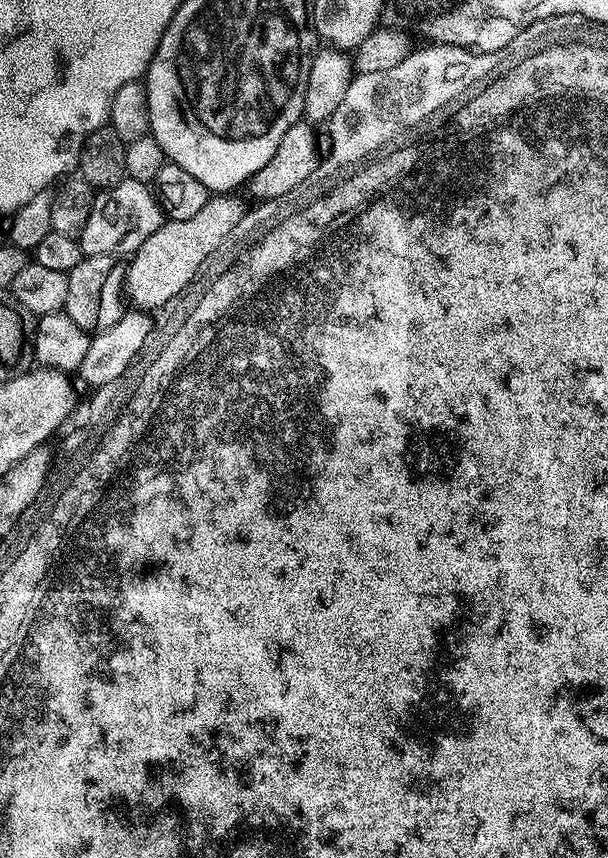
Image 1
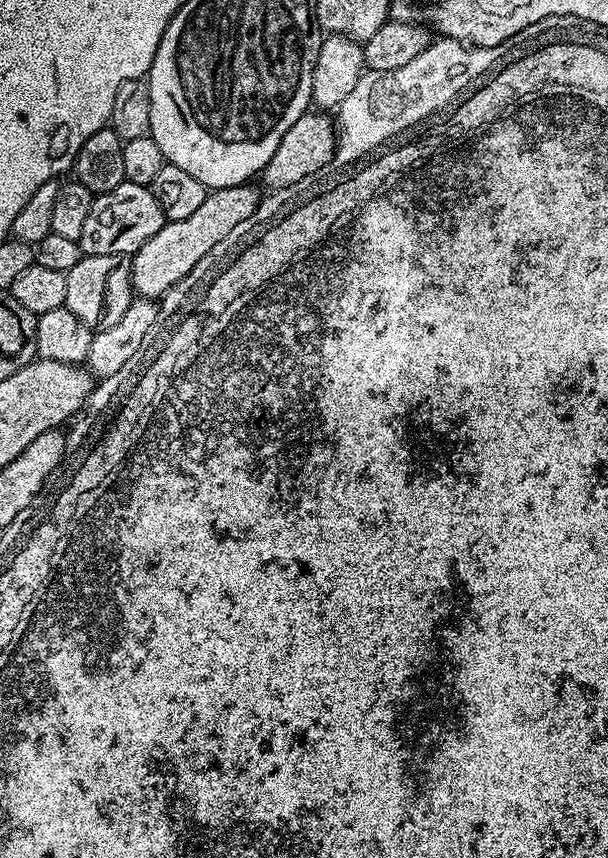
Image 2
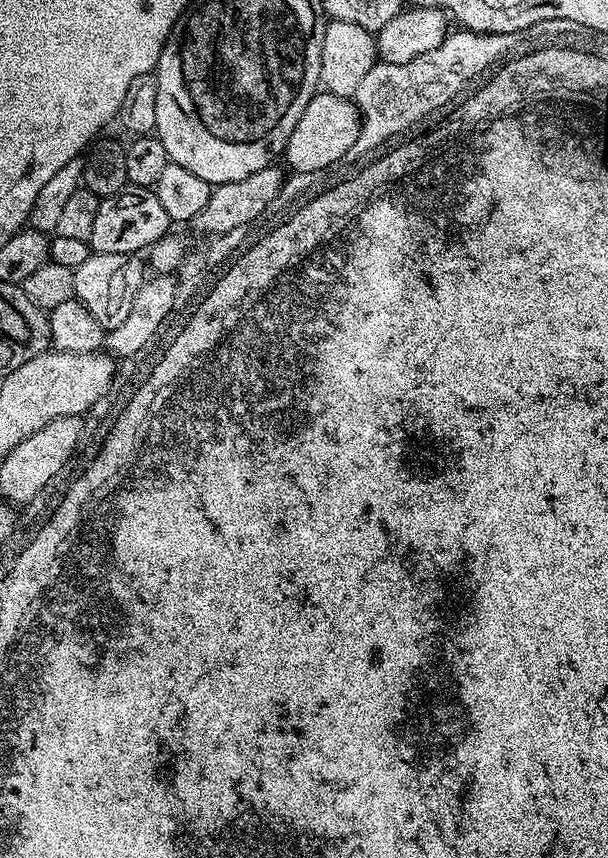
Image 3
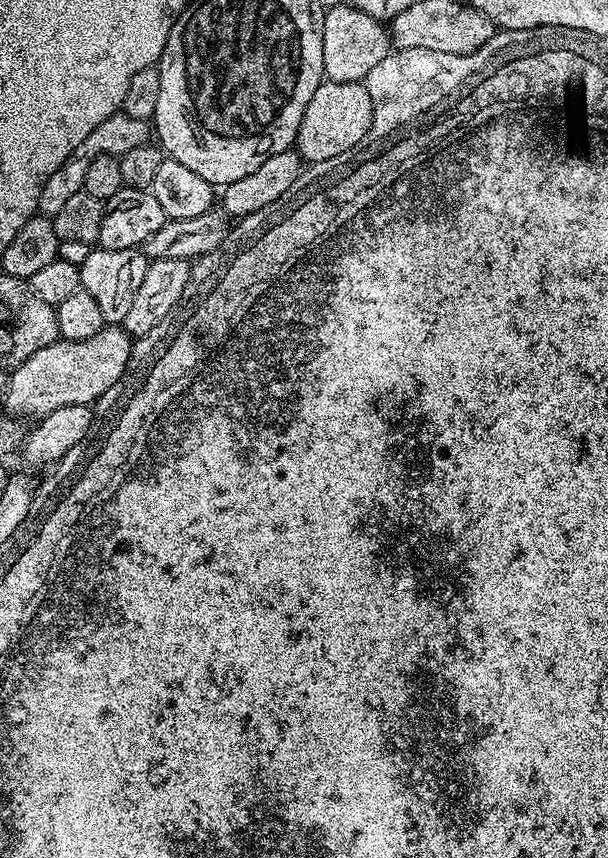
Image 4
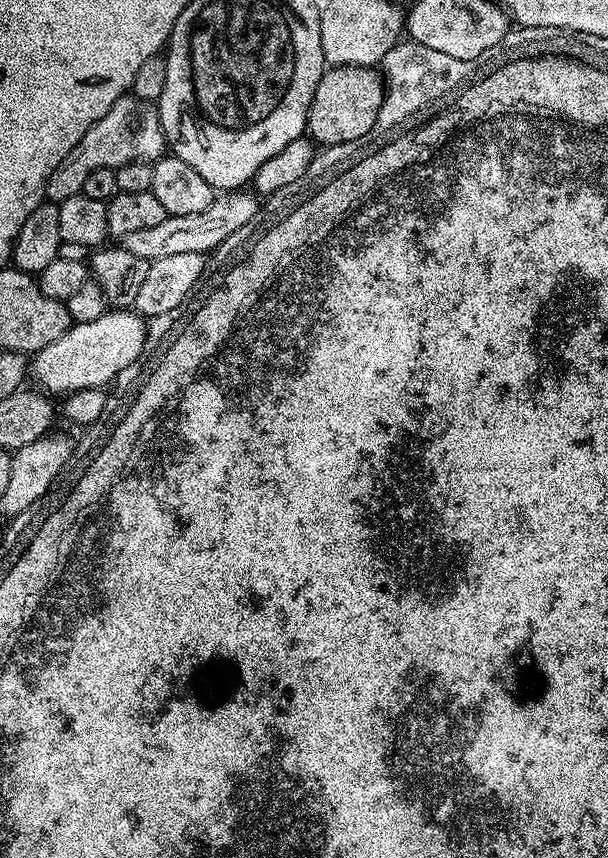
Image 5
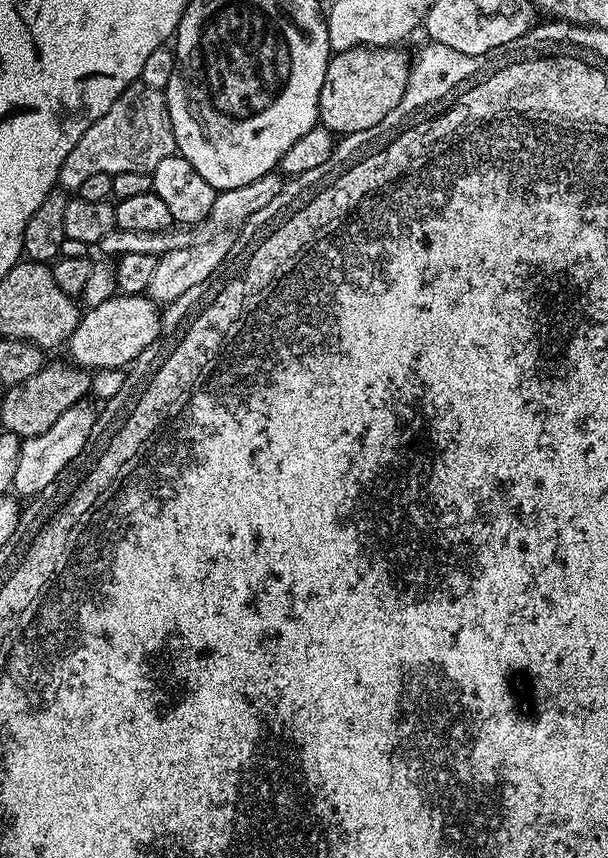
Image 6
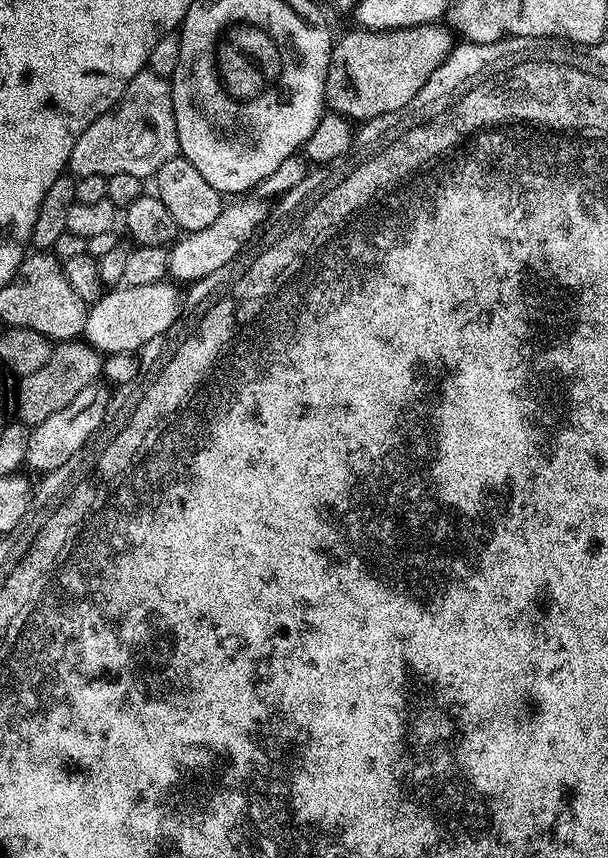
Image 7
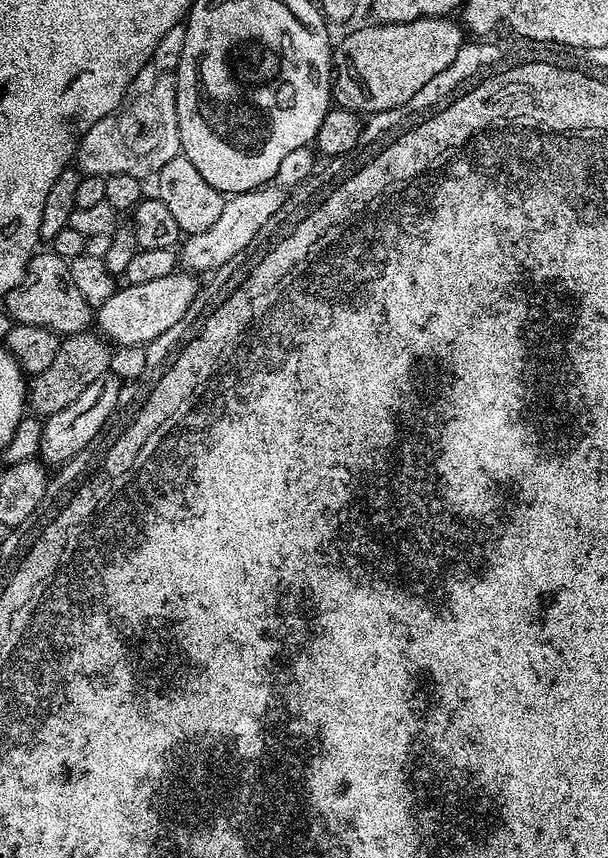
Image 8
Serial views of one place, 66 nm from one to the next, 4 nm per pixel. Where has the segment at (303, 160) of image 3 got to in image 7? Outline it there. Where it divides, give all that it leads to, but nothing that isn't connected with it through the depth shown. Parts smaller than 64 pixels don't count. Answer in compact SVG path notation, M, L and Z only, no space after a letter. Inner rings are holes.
M439 23L418 25L416 28L385 32L355 30L337 39L332 45L332 61L324 83L324 99L333 113L352 122L367 122L382 114L402 110L420 91L434 70L448 59L454 47L453 35ZM344 60L348 60L348 76L356 84L356 100L344 108Z

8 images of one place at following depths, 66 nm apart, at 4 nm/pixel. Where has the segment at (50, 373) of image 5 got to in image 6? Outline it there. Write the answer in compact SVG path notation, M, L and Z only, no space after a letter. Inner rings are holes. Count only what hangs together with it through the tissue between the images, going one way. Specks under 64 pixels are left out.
M125 295L123 299L113 298L102 302L102 306L87 309L66 341L66 349L68 348L69 354L72 355L71 363L85 370L127 369L141 350L150 344L147 330L140 328L139 324L140 301L142 300L139 295ZM120 300L124 301L124 304ZM124 316L129 320L128 328L124 328Z

